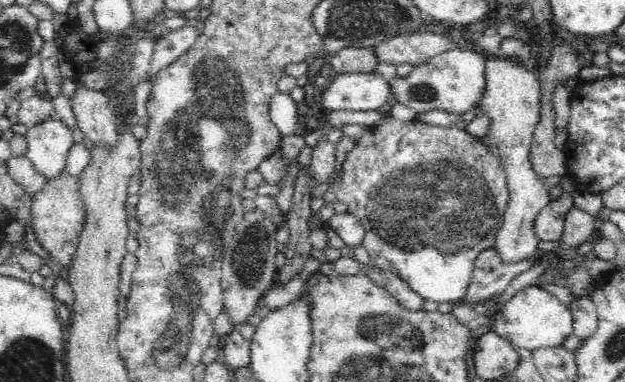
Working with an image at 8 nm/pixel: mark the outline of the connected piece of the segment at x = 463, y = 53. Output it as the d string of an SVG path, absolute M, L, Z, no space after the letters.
M477 47L458 48L436 56L426 66L414 67L407 78L394 75L390 81L393 84L393 102L400 102L418 113L443 110L459 116L474 111L484 100L488 84L488 63Z

